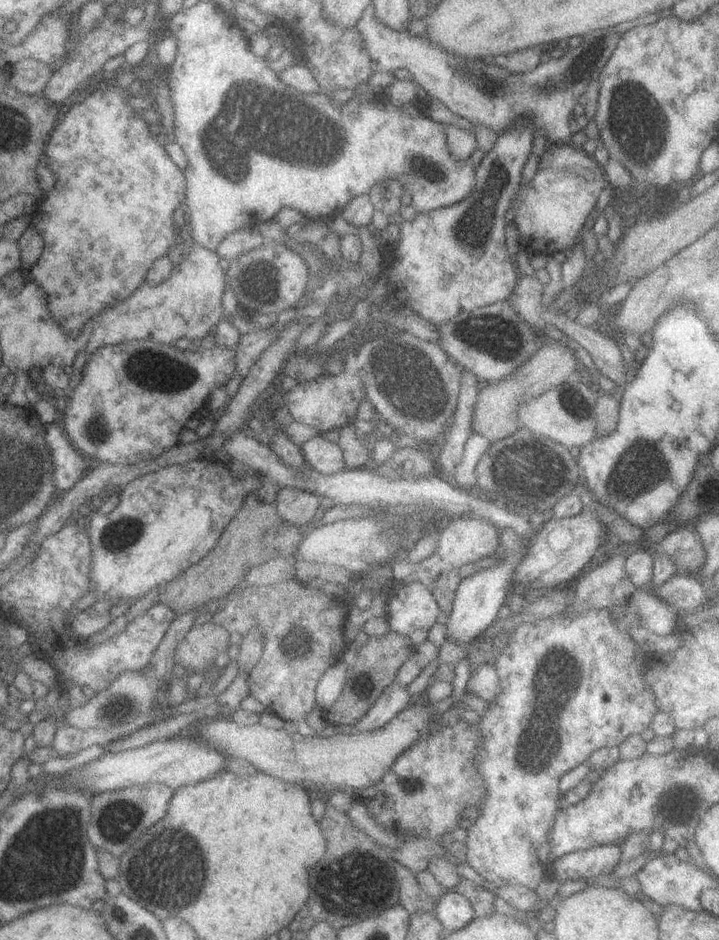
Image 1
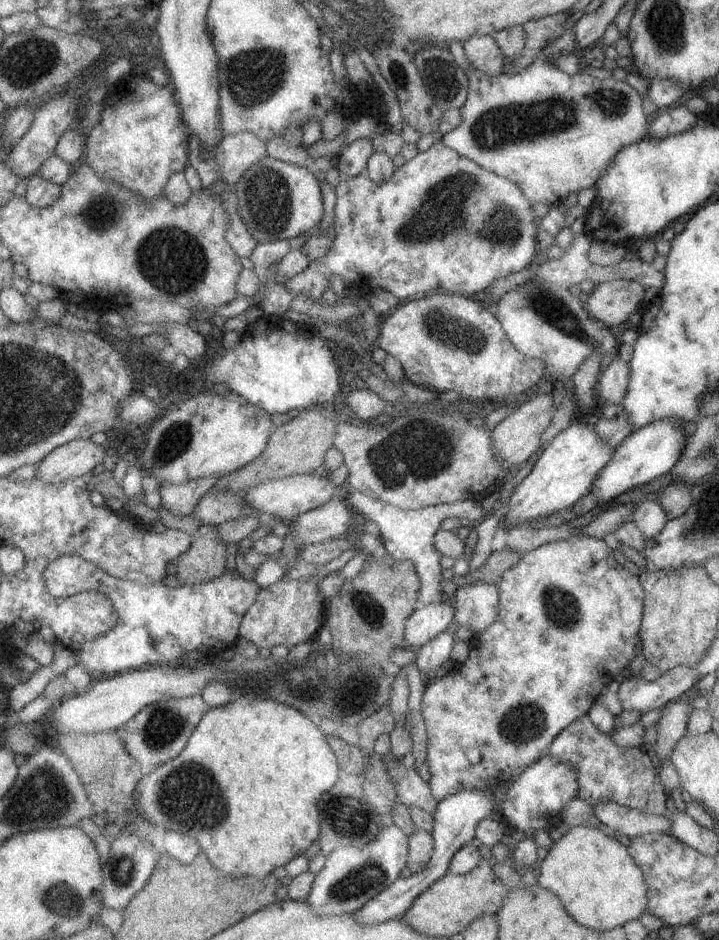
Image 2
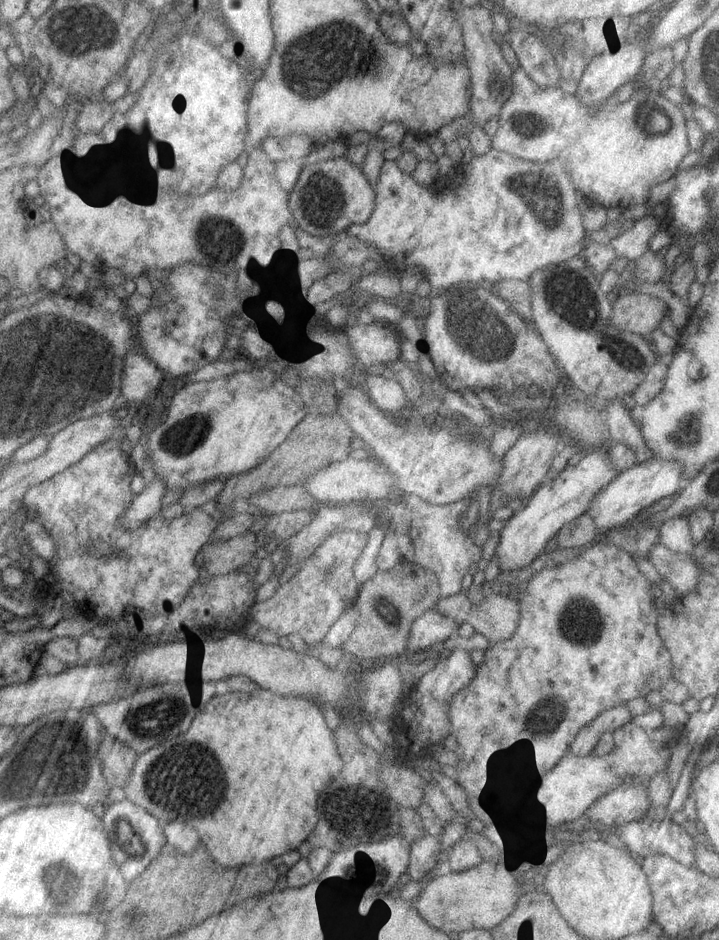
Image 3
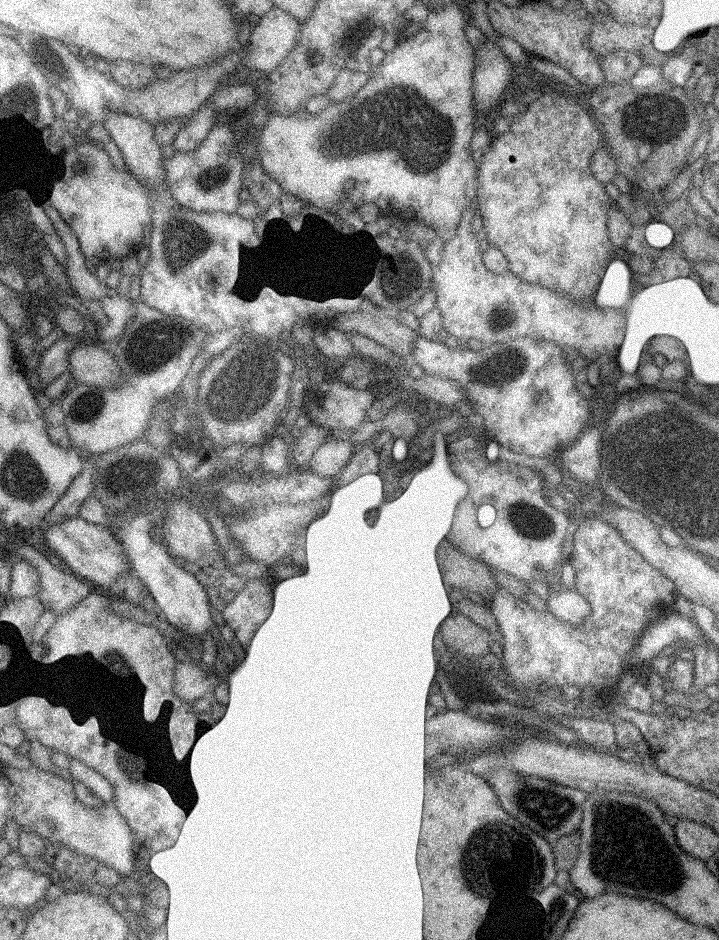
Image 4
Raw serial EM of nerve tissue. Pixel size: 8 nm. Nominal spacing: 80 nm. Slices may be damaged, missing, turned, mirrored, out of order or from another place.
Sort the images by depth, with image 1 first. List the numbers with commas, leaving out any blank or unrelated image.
1, 4, 3, 2

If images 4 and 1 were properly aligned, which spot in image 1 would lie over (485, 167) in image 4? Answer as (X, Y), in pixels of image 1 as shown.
(164, 173)

